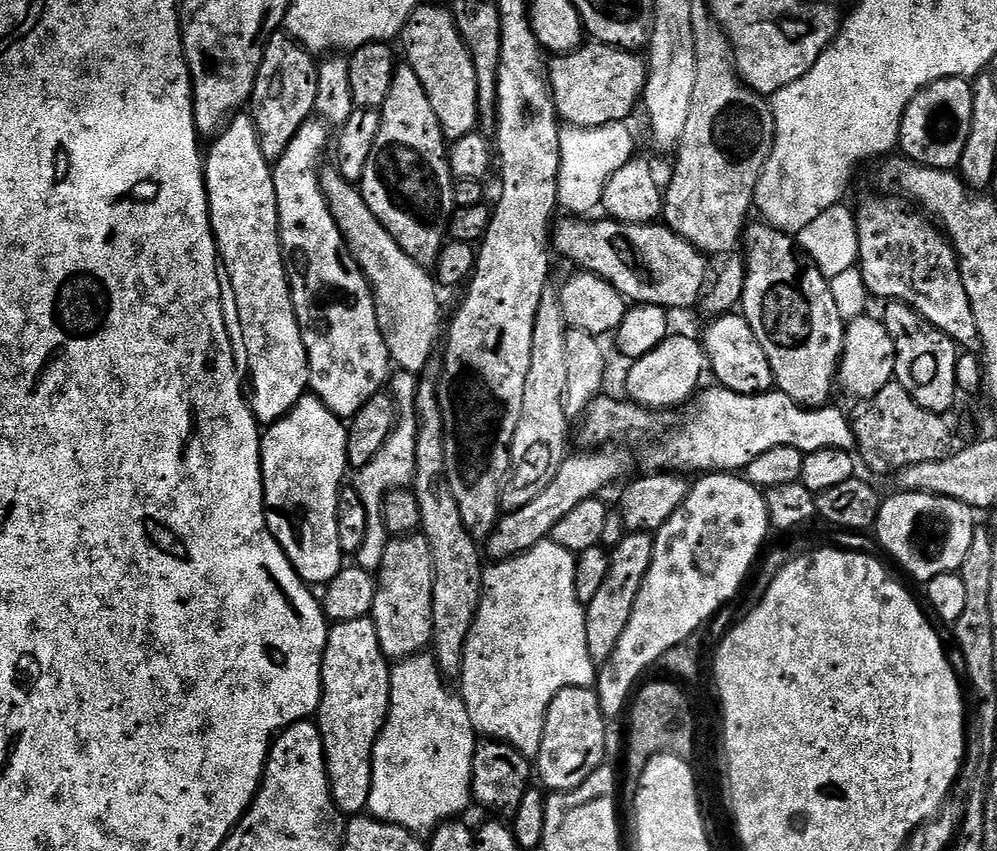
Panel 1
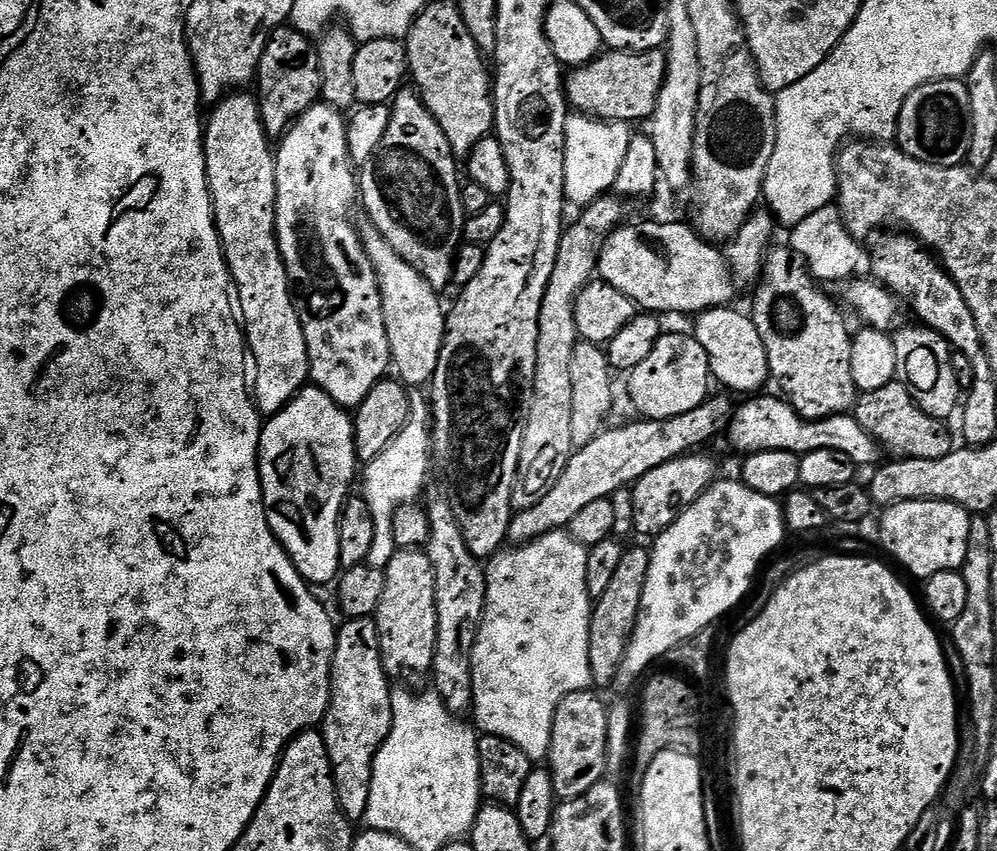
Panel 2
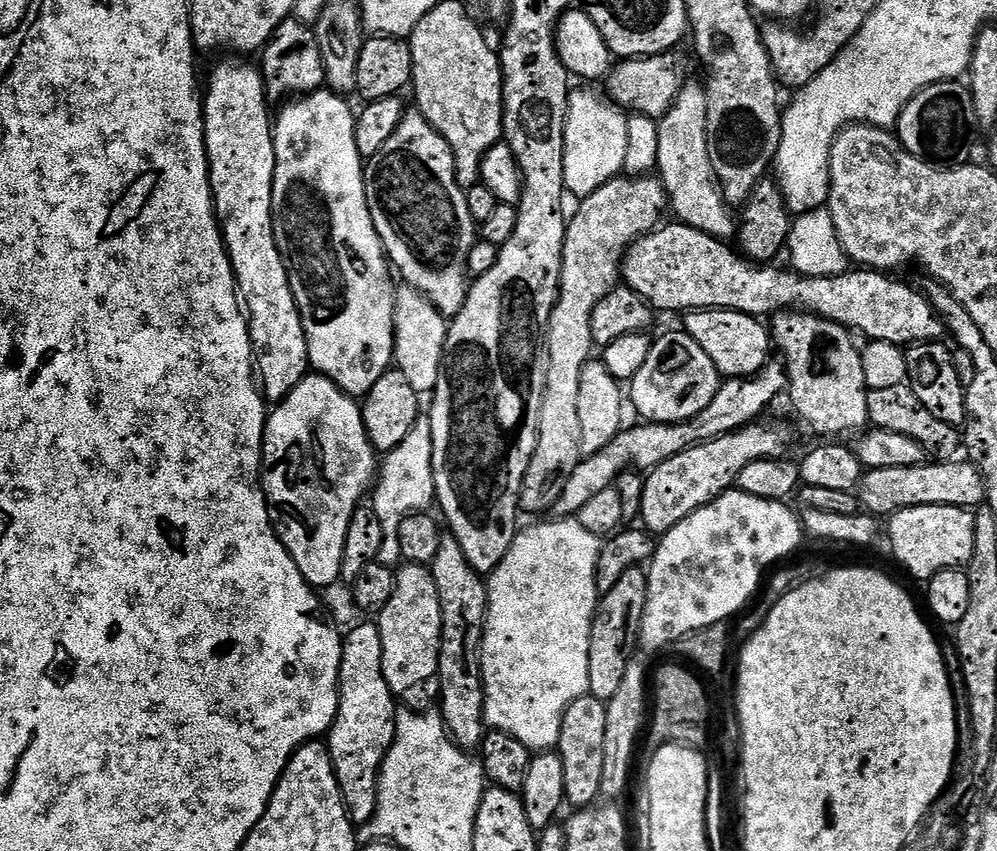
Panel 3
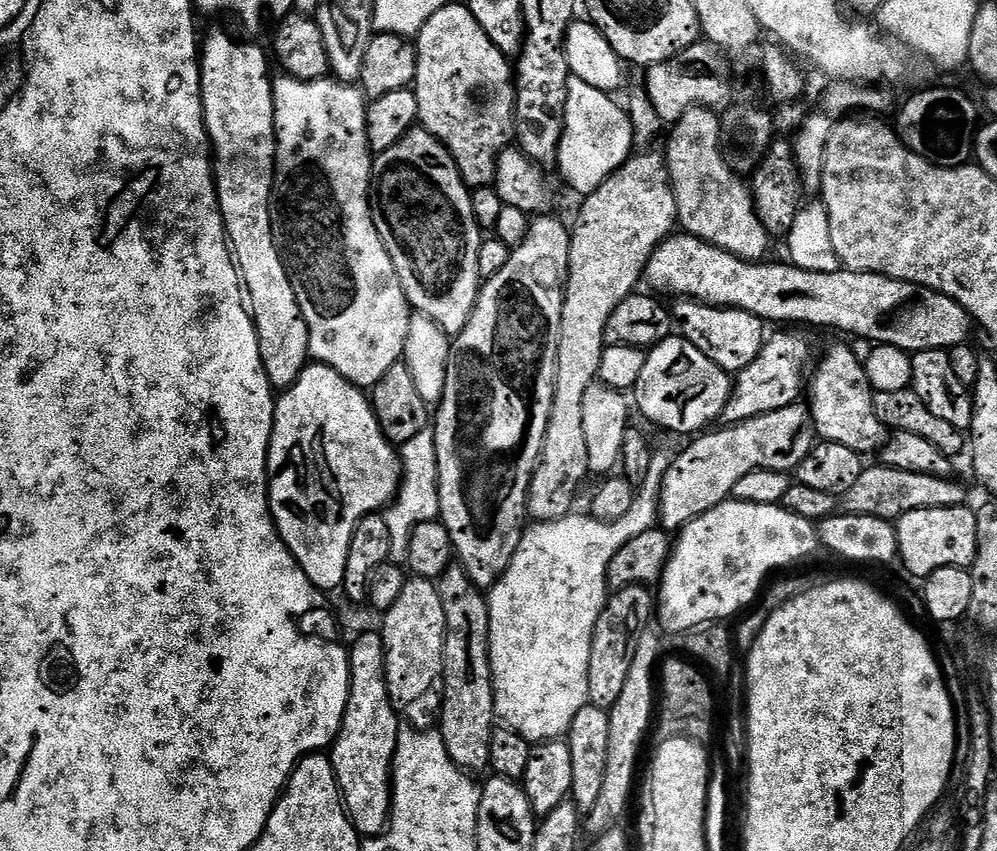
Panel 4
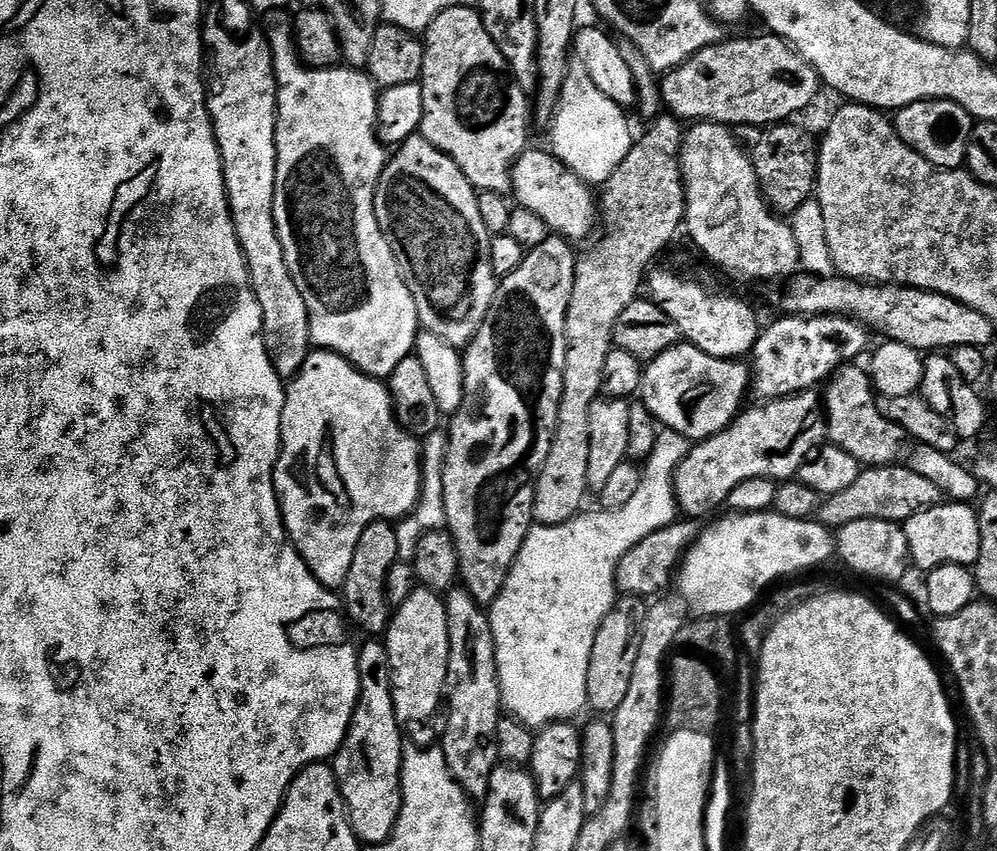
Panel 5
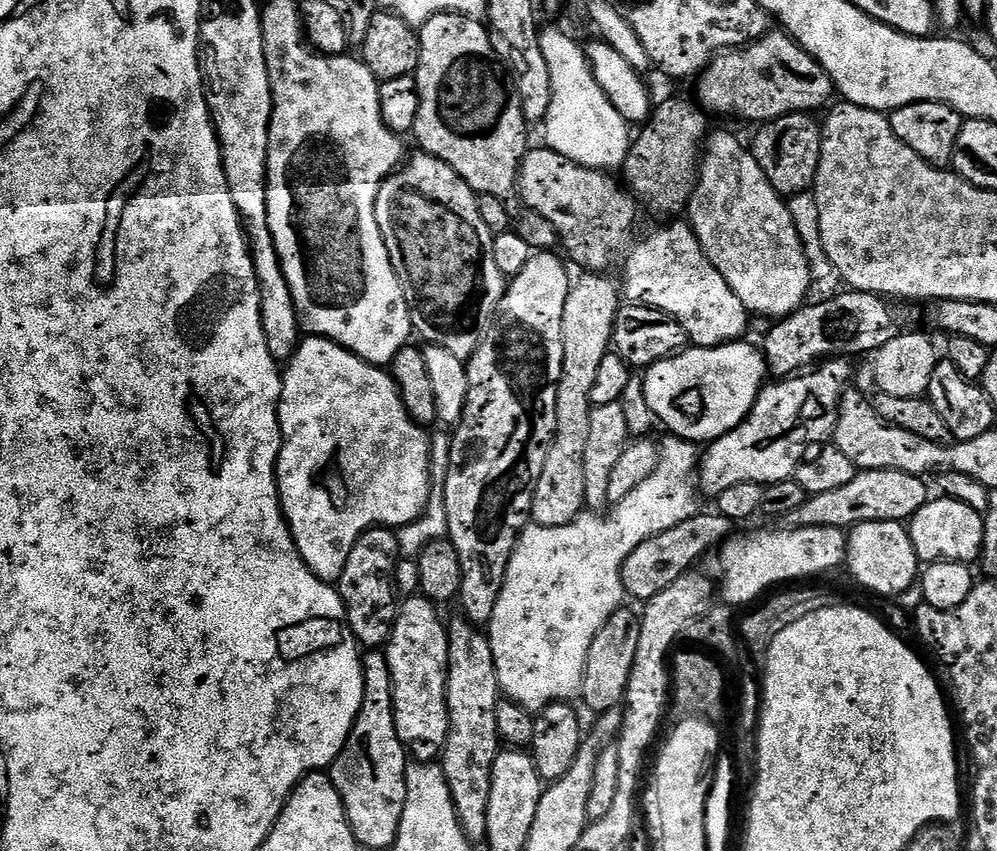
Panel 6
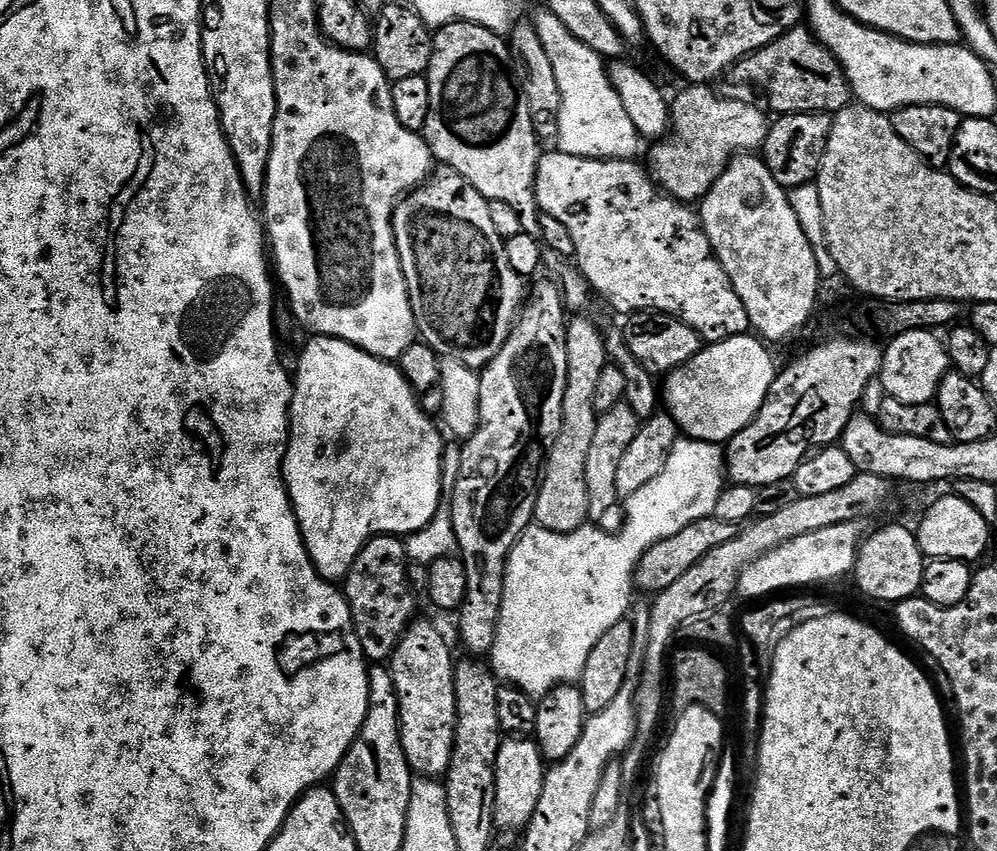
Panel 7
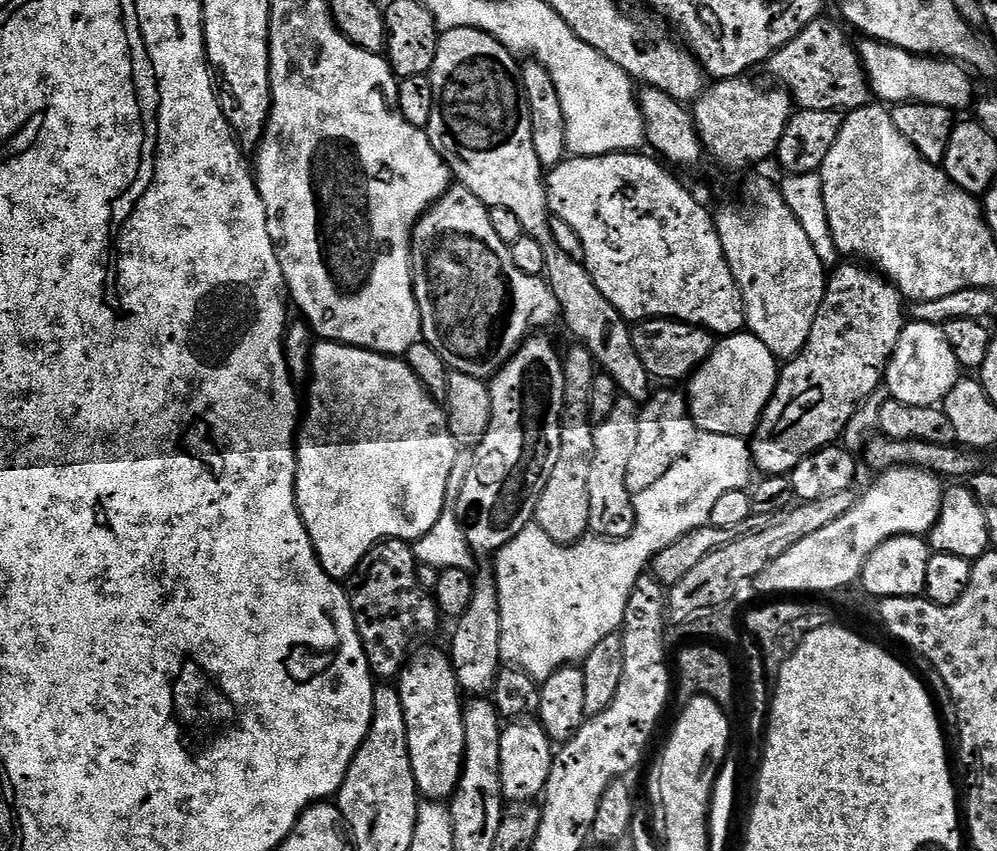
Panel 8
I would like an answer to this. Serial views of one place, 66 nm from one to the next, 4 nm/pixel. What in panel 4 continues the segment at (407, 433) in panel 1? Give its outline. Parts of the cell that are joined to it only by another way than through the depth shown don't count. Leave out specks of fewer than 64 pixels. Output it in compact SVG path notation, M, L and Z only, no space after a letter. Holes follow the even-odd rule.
M431 427L424 428L422 434L414 434L398 452L402 465L400 487L391 504L383 509L386 527L390 529L389 561L403 565L408 558L408 543L414 526L430 522L440 515L440 483L438 482L438 454L436 453L436 433Z

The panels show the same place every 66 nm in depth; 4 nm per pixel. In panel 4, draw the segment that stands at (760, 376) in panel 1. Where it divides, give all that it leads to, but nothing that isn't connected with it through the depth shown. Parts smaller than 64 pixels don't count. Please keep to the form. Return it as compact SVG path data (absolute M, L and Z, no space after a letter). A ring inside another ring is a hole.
M680 298L671 305L670 311L679 335L689 340L710 362L714 362L724 372L735 374L741 372L754 358L758 358L758 350L762 350L766 339L765 321L754 314L743 312L737 308L717 308L715 304L701 304L691 298Z

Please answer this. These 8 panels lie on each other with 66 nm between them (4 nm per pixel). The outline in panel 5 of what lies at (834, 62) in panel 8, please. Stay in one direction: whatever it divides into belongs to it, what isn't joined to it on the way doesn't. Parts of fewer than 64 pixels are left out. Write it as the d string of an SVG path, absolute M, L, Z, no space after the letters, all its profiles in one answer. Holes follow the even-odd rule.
M763 35L752 36L749 40L728 38L719 44L711 44L673 72L667 73L660 80L660 96L664 100L664 108L681 122L707 122L725 126L771 126L796 118L803 108L815 102L816 95L822 89L821 78L811 62L802 58L802 54L798 54L798 50L794 50L781 36Z

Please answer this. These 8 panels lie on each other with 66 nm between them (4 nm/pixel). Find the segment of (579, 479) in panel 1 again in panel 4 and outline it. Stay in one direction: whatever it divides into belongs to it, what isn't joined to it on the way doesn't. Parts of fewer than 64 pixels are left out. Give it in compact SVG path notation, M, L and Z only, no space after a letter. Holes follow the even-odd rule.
M776 330L776 333L769 335L767 339L765 339L764 345L762 346L762 350L758 350L758 358L754 358L754 362L750 362L750 366L746 366L741 372L735 373L734 383L732 385L732 393L730 394L730 398L726 402L726 406L724 407L724 412L722 415L722 420L725 425L730 424L741 424L742 422L746 422L750 418L758 418L762 414L770 414L774 410L782 410L786 406L790 406L791 404L797 403L801 399L802 393L806 388L806 381L810 376L810 364L808 368L808 340L803 336L803 331L800 330Z

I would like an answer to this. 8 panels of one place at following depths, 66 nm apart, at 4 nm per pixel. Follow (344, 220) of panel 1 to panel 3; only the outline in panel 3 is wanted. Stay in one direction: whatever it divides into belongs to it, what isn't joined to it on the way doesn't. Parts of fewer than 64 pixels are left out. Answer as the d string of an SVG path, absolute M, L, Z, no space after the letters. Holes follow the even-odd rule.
M400 286L396 290L394 326L396 327L395 367L410 381L410 386L421 394L436 390L444 357L444 343L448 337L449 321L416 288Z

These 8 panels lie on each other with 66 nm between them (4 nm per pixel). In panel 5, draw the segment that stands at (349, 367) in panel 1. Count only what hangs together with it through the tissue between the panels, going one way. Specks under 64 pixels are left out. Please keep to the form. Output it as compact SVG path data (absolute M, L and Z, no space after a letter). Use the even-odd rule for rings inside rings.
M275 8L263 13L262 31L272 47L272 65L276 71L276 189L274 190L274 222L276 233L282 242L282 254L286 258L286 266L290 270L290 278L294 278L294 286L298 286L298 294L302 294L302 302L306 302L306 314L310 322L310 338L317 349L326 352L337 352L346 358L360 372L368 376L386 378L402 362L402 358L413 355L416 337L420 328L420 319L414 306L414 298L406 286L400 273L398 262L378 226L378 218L374 210L376 187L380 175L390 156L385 145L376 137L376 97L378 89L368 77L367 71L347 66L335 68L309 68L296 54L296 43L292 40L292 16L283 8Z

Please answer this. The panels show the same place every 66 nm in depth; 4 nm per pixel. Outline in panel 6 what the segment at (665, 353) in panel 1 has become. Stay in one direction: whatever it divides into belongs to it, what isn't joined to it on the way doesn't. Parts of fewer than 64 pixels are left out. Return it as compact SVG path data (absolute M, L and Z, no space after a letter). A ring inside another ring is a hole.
M744 343L717 348L688 346L643 373L646 402L650 402L657 421L665 424L671 435L693 442L711 442L737 428L750 415L766 383L766 365L763 351L757 345L755 348Z

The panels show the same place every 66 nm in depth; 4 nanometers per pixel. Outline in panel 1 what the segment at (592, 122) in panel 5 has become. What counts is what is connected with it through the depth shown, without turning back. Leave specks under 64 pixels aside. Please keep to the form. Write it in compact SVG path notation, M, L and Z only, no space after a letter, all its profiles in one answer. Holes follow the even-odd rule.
M627 123L607 124L601 128L565 127L560 134L560 173L558 204L568 214L592 214L601 207L604 187L615 172L634 159L632 132Z

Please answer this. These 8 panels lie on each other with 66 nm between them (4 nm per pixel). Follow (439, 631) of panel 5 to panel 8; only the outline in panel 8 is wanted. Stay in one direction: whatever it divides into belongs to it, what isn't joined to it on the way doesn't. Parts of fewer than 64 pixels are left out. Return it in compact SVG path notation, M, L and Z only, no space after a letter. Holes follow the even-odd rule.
M417 647L409 655L398 677L402 714L406 714L406 742L417 793L428 802L448 802L456 792L464 765L462 689L451 655L445 649L443 652L440 648L423 647Z

